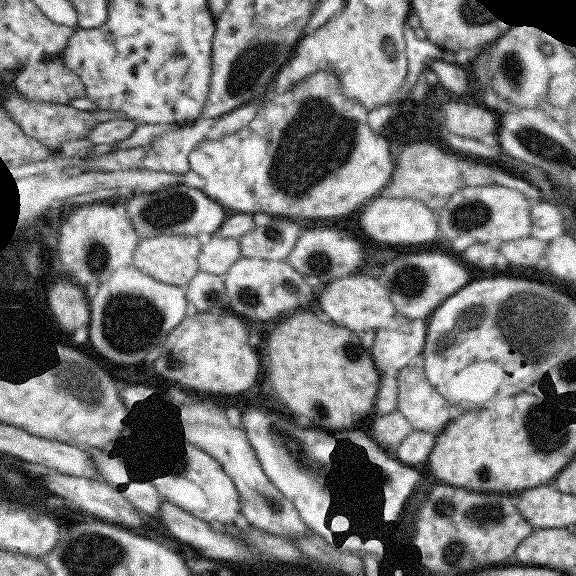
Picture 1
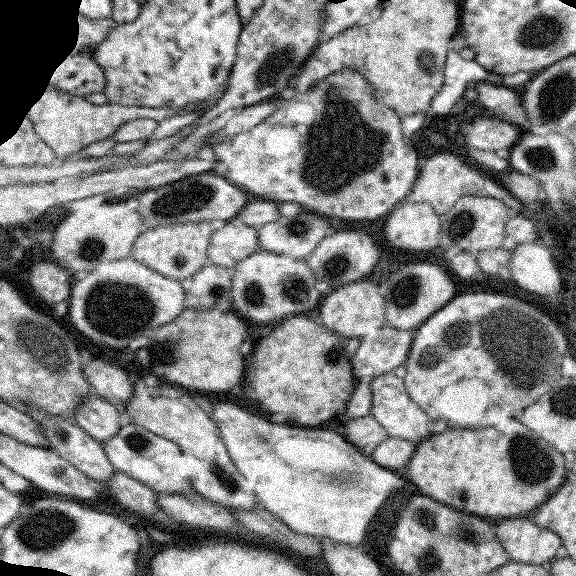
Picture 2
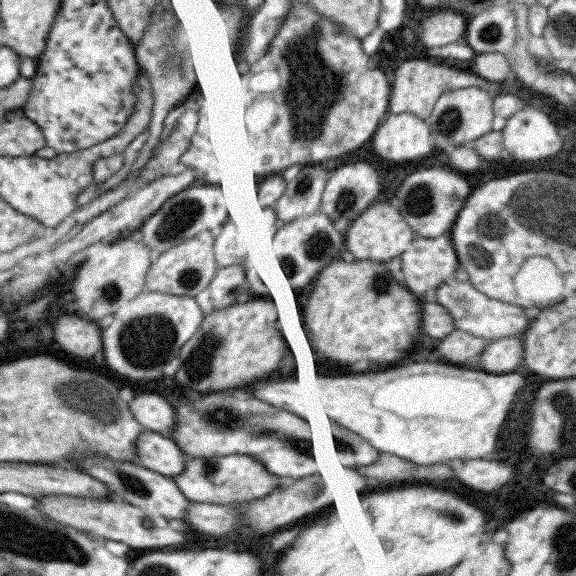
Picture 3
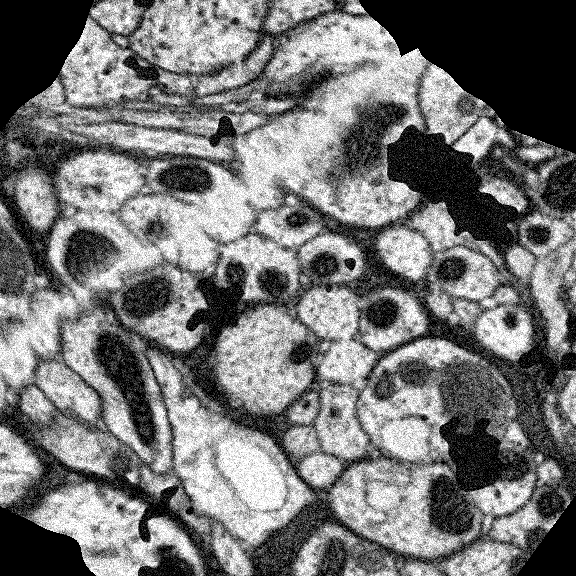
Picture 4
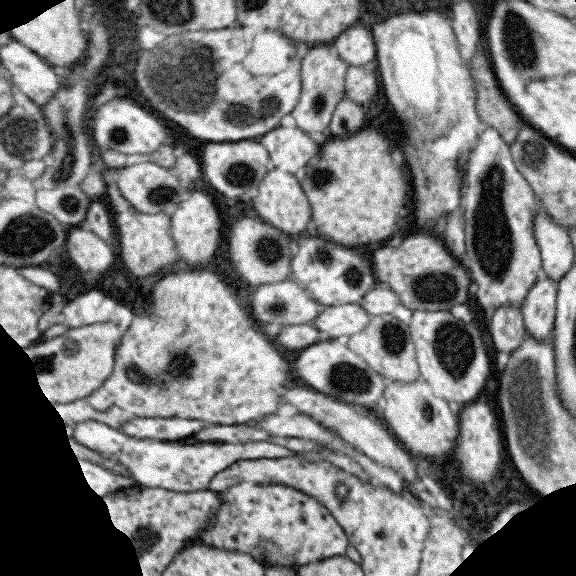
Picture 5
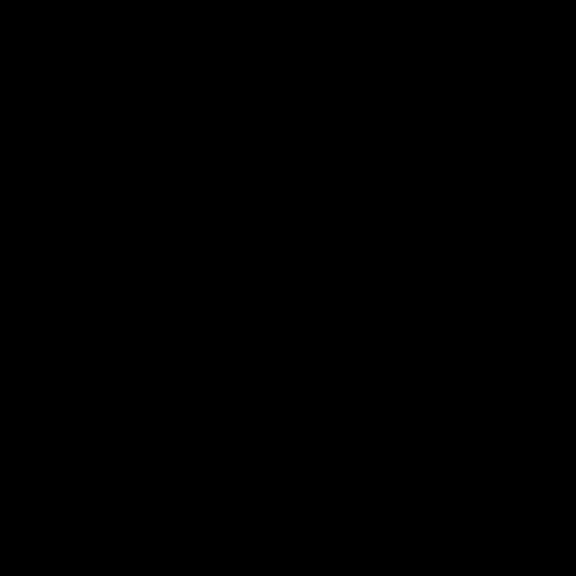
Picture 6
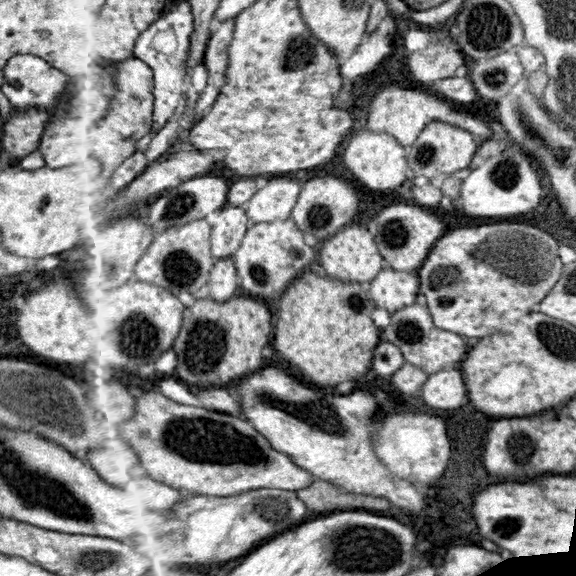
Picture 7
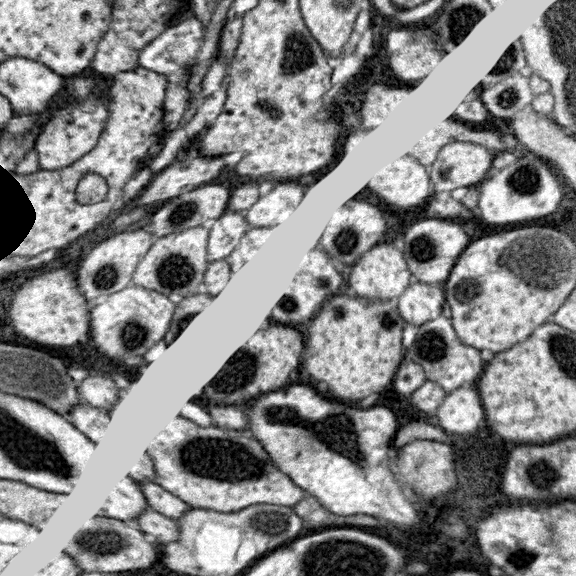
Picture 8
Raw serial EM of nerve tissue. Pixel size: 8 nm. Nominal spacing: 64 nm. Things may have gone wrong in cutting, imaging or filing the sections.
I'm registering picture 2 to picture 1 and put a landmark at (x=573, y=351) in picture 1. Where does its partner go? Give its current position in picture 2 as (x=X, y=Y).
(x=562, y=383)

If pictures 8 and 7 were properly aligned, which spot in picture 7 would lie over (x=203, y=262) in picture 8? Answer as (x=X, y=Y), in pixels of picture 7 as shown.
(x=212, y=256)

